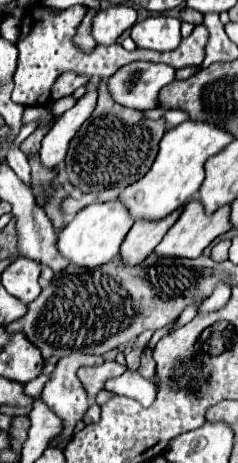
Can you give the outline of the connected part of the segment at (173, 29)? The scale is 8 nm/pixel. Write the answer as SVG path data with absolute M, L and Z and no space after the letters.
M151 16L145 18L143 22L137 22L131 28L131 38L139 48L147 50L173 50L181 42L181 32L179 32L181 22L171 16Z

